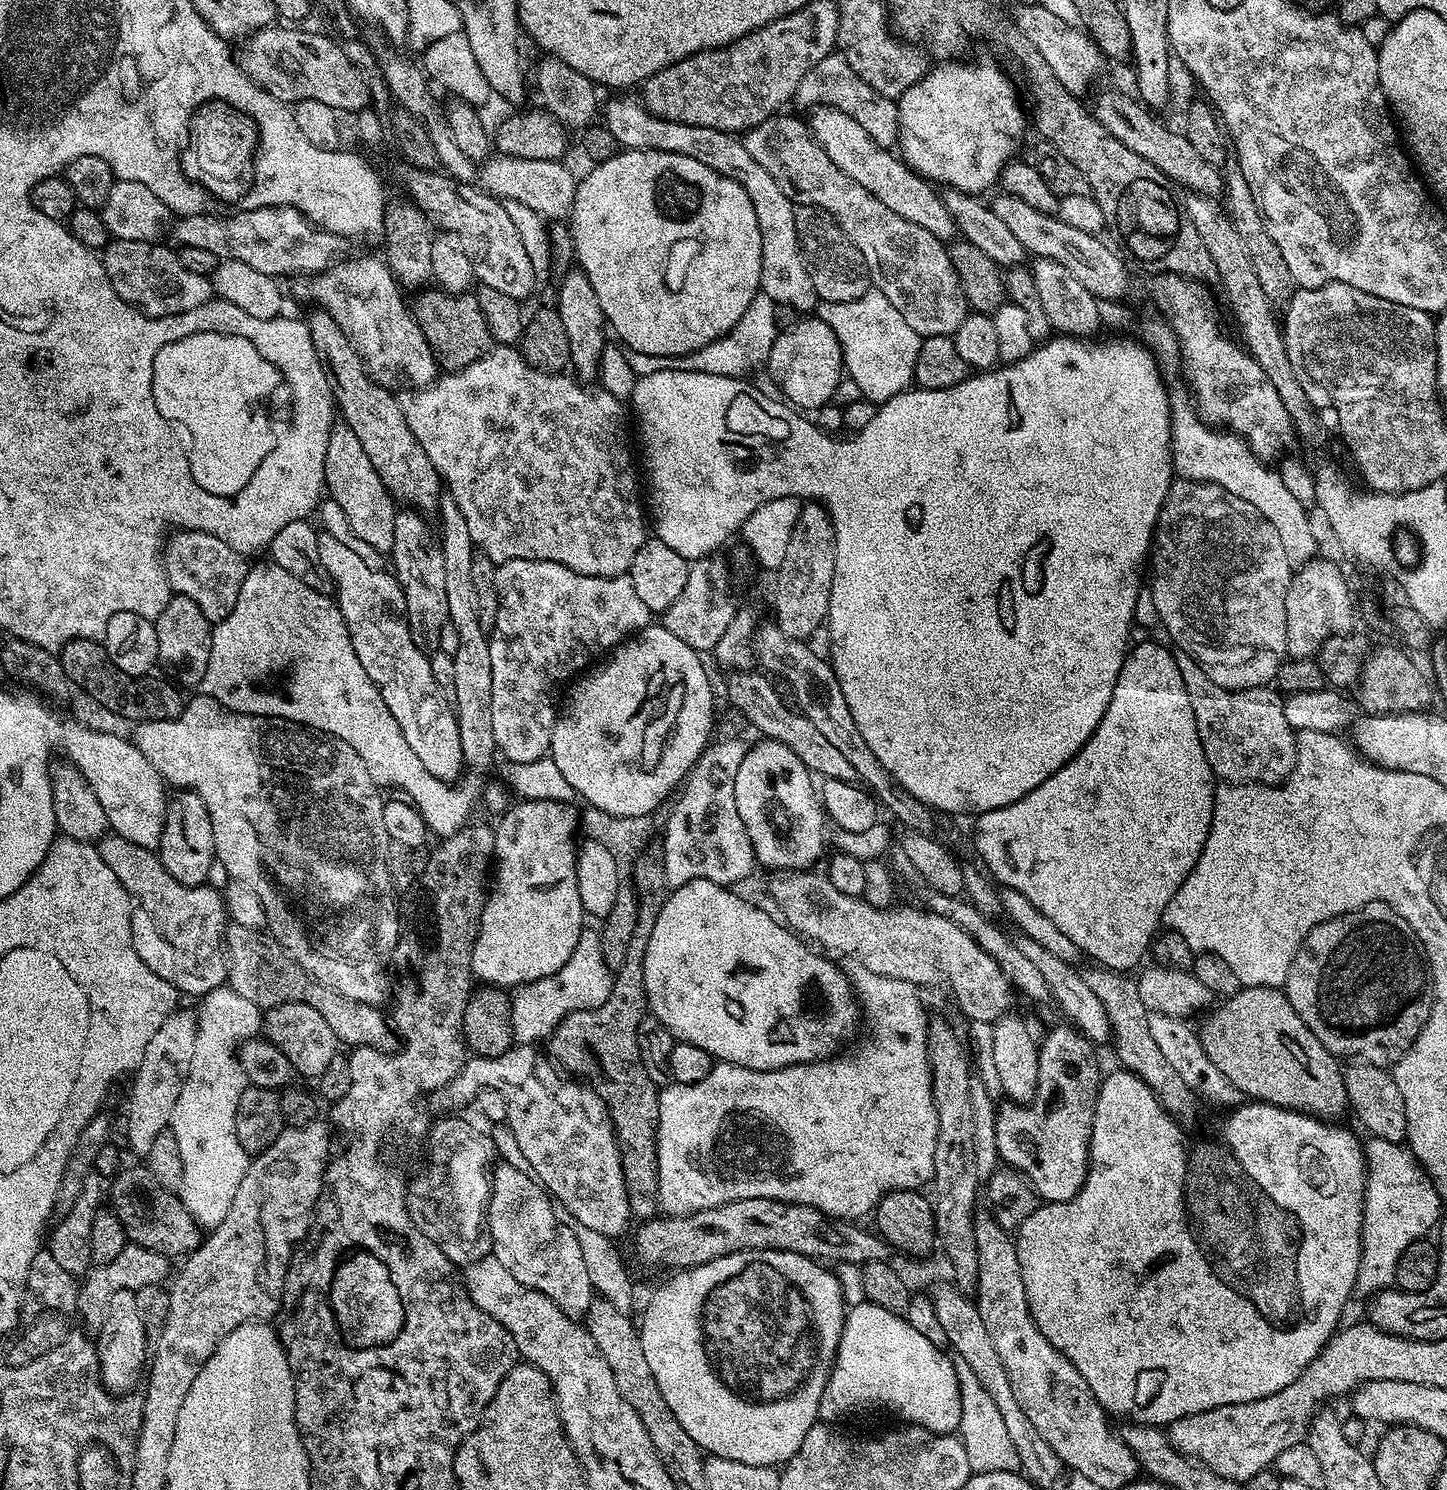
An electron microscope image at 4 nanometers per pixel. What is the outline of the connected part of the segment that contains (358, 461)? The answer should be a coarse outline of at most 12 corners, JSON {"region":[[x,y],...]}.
{"region":[[343,422],[323,487],[361,545],[391,553],[397,501]]}

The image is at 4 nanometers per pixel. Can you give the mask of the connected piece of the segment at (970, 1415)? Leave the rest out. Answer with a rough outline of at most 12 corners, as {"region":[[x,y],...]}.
{"region":[[966,1363],[958,1435],[973,1473],[1014,1472],[1018,1450],[994,1398]]}

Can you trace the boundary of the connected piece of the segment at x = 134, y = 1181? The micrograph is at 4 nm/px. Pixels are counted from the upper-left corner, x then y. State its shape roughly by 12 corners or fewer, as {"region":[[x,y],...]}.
{"region":[[146,1166],[121,1167],[111,1211],[131,1243],[169,1258],[201,1225]]}

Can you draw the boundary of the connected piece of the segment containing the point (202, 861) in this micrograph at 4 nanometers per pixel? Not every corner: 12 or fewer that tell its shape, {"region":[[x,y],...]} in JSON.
{"region":[[180,790],[164,806],[158,855],[187,888],[217,863],[206,802]]}

